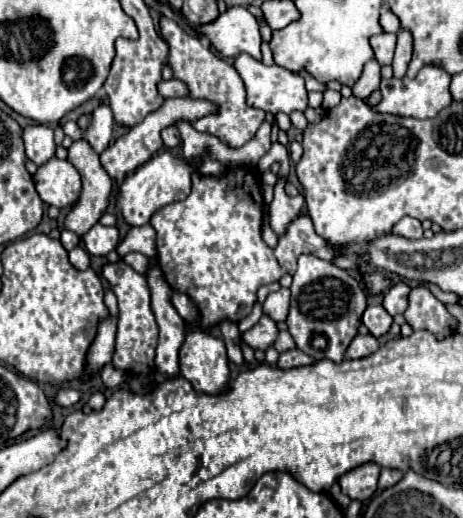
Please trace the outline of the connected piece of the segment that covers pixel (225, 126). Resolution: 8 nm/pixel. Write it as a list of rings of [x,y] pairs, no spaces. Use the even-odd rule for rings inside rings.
[[[160,17],[160,35],[170,47],[168,63],[174,71],[174,77],[188,85],[190,97],[216,99],[216,103],[224,103],[224,107],[220,107],[220,115],[212,115],[212,119],[200,119],[200,123],[192,123],[192,127],[196,131],[216,135],[230,147],[242,147],[244,143],[248,143],[262,125],[264,111],[246,105],[246,91],[238,71],[230,63],[226,63],[220,55],[212,53],[196,35],[190,35],[188,31],[182,29],[180,23],[172,19]]]

